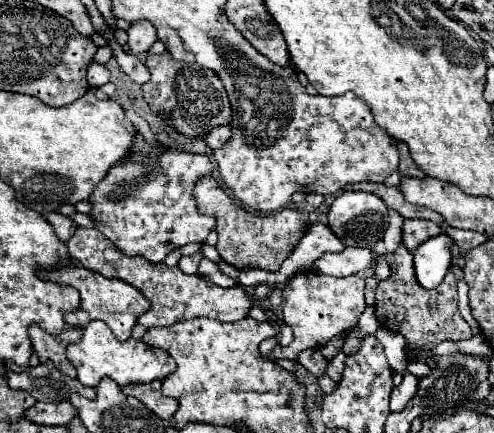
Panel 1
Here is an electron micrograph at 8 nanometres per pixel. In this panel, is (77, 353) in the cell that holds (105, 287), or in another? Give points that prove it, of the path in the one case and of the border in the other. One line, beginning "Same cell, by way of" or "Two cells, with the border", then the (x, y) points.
Two cells, with the border (83, 327), (92, 320), (102, 320), (102, 322), (108, 325), (108, 328), (110, 328), (118, 340), (126, 341), (128, 338), (131, 338)

